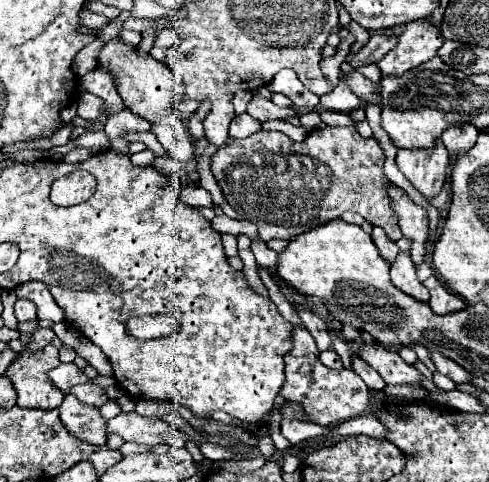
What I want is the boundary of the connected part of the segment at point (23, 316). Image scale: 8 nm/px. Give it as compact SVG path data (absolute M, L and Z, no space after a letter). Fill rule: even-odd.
M19 299L15 303L15 317L17 321L33 321L37 319L37 305L29 299Z

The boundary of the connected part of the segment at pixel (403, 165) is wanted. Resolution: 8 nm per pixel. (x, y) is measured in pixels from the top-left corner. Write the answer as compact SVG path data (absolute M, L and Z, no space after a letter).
M437 141L433 149L419 149L419 151L399 149L397 167L423 197L431 199L437 197L437 193L445 183L449 153L441 141Z

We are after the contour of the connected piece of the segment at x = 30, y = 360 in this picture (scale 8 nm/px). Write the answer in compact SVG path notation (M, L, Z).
M47 345L35 353L21 353L7 369L7 377L17 391L17 405L27 409L57 409L65 395L49 379L49 371L57 367L59 349Z

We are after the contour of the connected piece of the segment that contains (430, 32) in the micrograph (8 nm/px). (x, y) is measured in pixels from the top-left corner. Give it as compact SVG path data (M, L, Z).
M427 19L411 21L403 27L403 33L399 35L399 43L395 49L391 49L377 67L381 69L381 75L401 75L431 57L437 55L437 49L443 45L443 37L439 27L427 23Z

